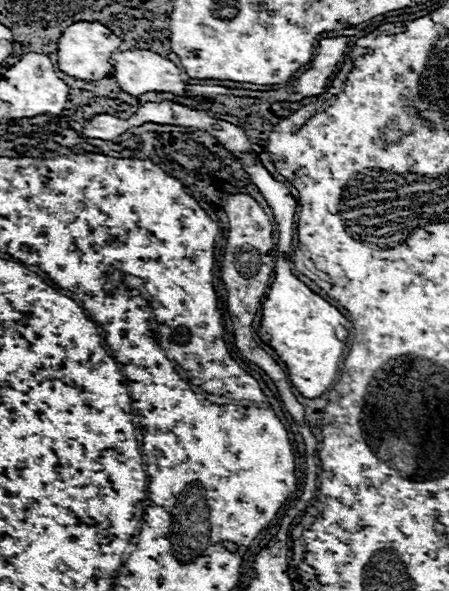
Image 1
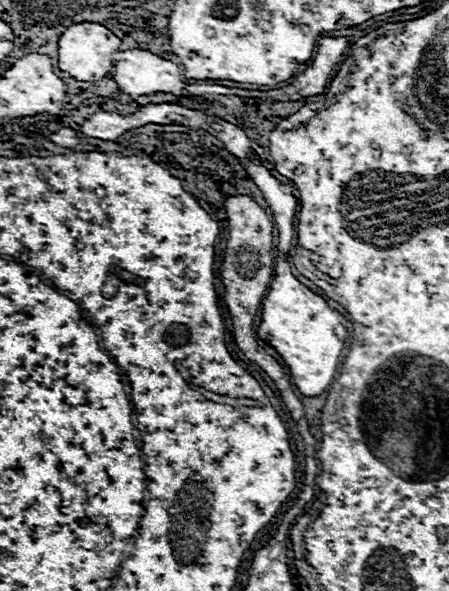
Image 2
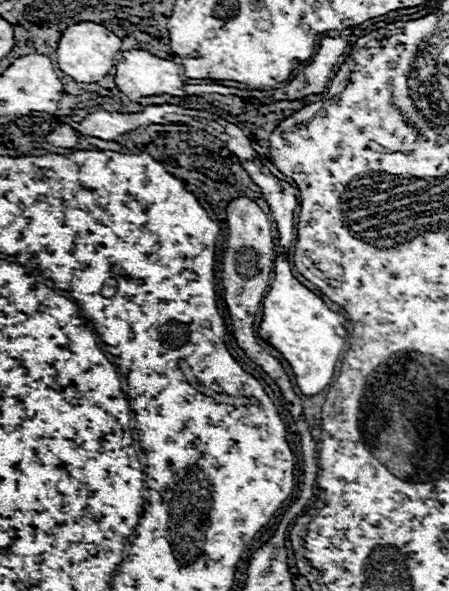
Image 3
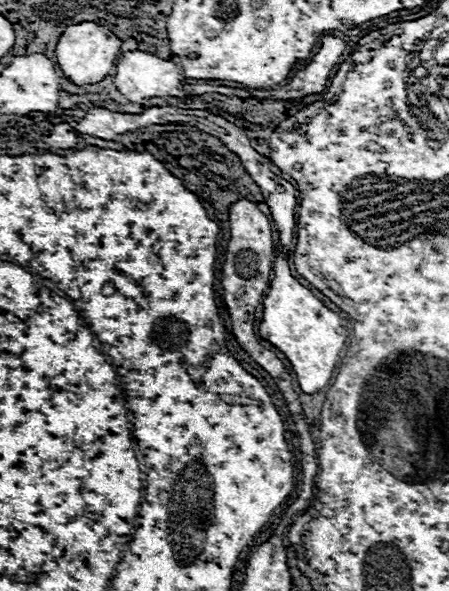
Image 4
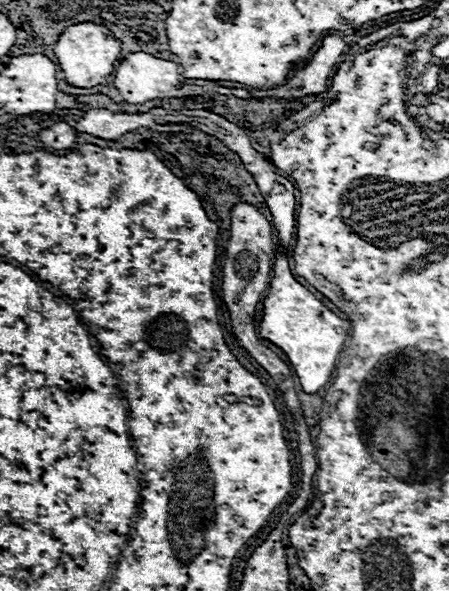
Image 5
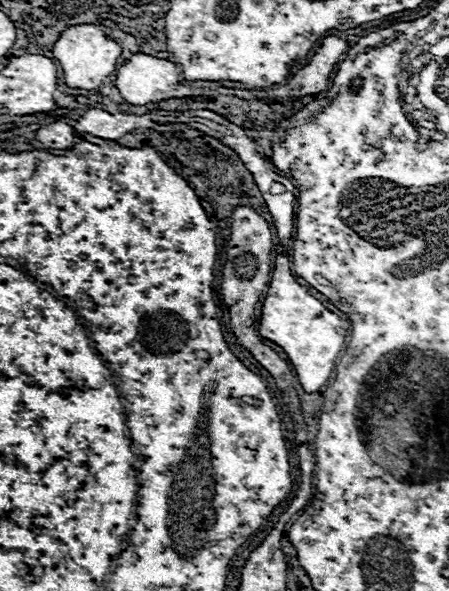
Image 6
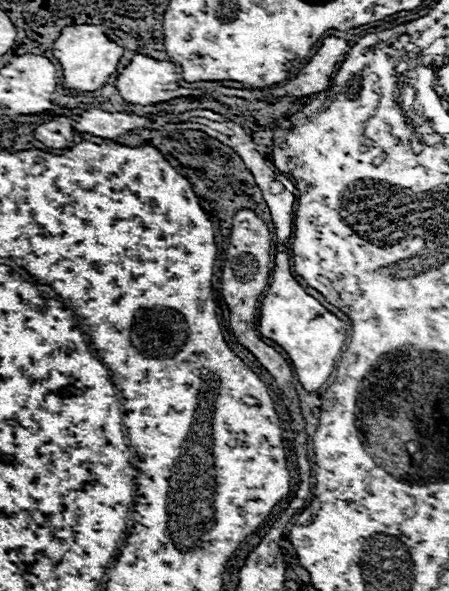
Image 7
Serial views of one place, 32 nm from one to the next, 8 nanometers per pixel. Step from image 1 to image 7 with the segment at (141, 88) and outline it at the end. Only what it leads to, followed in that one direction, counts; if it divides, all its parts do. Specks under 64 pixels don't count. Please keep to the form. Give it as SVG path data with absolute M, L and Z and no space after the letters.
M136 54L132 58L132 62L122 70L122 74L116 80L116 88L118 88L120 96L126 102L142 104L142 106L156 104L156 102L166 102L166 100L182 98L182 96L202 96L202 92L206 92L206 90L200 90L200 88L188 90L188 88L180 86L178 80L176 80L176 72L174 72L174 64L172 62L158 62L154 58L142 56L142 54Z

